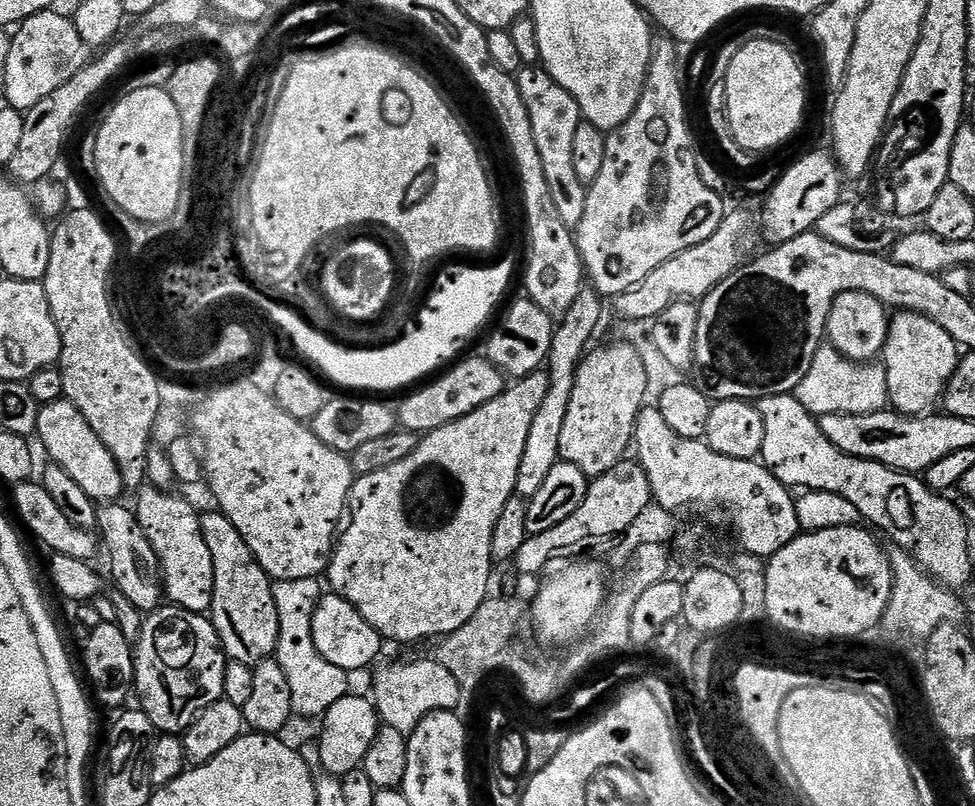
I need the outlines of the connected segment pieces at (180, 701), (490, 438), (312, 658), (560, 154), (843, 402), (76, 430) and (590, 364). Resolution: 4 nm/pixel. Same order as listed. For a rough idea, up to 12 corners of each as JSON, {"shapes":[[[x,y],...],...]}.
{"shapes":[[[147,613],[134,692],[157,733],[222,699],[226,657],[207,615]],[[537,370],[353,483],[326,579],[385,641],[489,599]],[[317,577],[277,580],[278,646],[297,717],[349,695],[314,646]],[[543,66],[515,73],[554,210],[574,230],[580,107]],[[821,344],[795,396],[811,416],[889,407],[880,362]],[[68,400],[40,409],[35,435],[90,499],[116,502],[124,473]],[[632,344],[580,361],[560,459],[595,478],[625,459],[648,368]]]}

